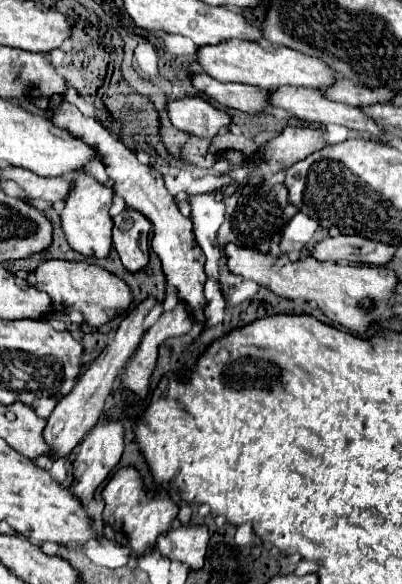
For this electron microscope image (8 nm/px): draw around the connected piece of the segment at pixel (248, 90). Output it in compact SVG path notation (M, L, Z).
M206 72L190 74L190 82L196 90L204 92L208 98L216 100L222 106L244 110L250 114L262 112L268 102L266 102L266 90L248 86L248 84L238 84L238 82L218 82Z

